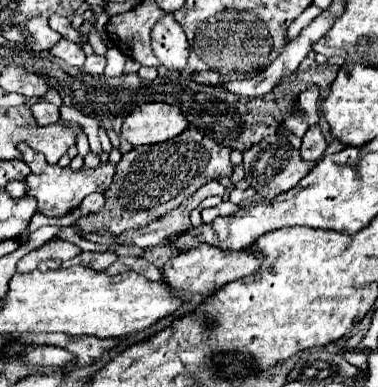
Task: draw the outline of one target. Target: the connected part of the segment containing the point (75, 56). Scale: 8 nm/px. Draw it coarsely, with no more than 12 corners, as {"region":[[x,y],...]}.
{"region":[[64,40],[50,54],[70,66],[82,66],[86,58],[80,44]]}

